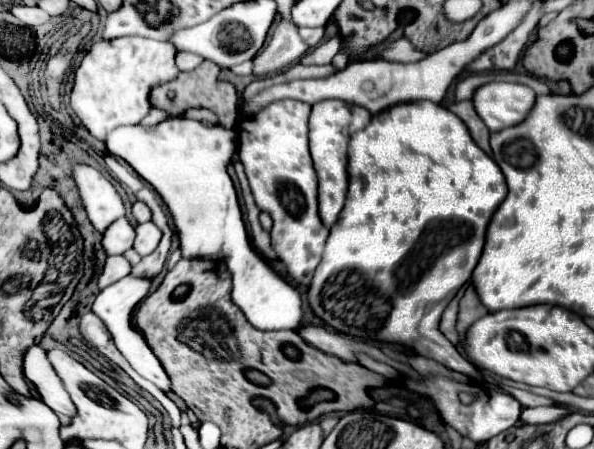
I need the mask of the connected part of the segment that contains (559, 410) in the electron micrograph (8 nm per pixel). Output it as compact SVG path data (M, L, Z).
M551 405L551 407L524 408L520 420L525 424L548 424L555 423L563 417L567 417L571 411L561 405Z

